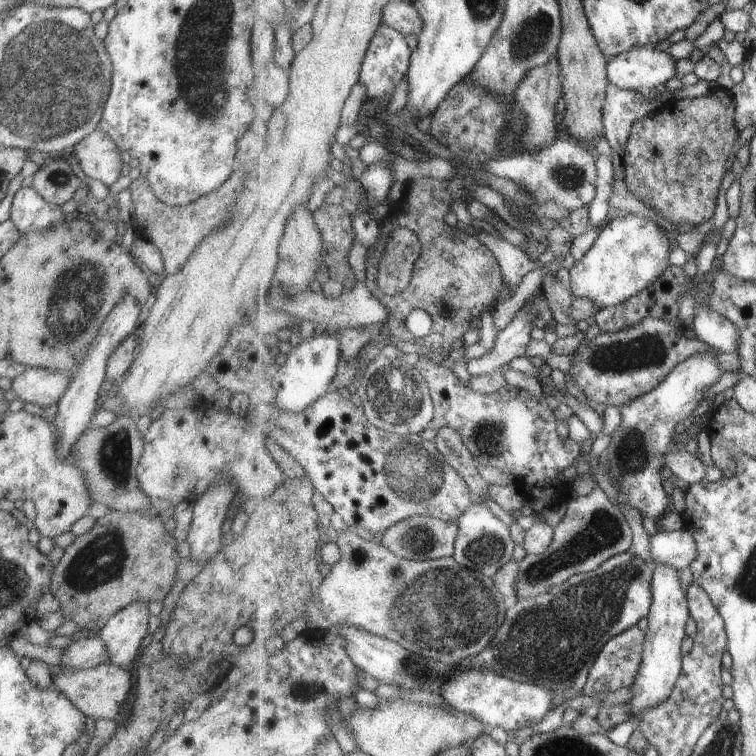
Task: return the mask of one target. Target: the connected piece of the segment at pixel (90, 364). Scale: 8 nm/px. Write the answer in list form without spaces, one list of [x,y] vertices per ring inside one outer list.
[[[124,294],[118,300],[116,306],[108,313],[104,324],[102,324],[102,328],[98,330],[96,338],[92,340],[90,352],[86,354],[84,360],[80,362],[78,370],[74,372],[72,382],[66,386],[64,394],[58,399],[58,412],[54,416],[52,426],[54,426],[56,434],[58,434],[56,444],[60,444],[60,448],[58,448],[58,456],[60,458],[66,458],[70,454],[68,450],[70,450],[72,444],[90,427],[90,420],[92,420],[92,416],[96,412],[96,400],[99,398],[98,391],[105,380],[105,368],[108,358],[110,358],[112,350],[118,346],[118,342],[122,342],[124,338],[128,338],[130,332],[139,330],[138,317],[141,312],[140,304],[130,294]]]

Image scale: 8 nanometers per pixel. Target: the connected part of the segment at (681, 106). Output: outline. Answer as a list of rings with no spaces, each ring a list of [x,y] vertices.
[[[719,87],[704,97],[673,98],[665,103],[656,116],[636,122],[628,144],[628,154],[622,159],[628,189],[647,206],[658,210],[660,215],[681,231],[712,220],[718,208],[720,188],[731,162],[734,161],[732,154],[737,148],[741,133],[736,126],[738,108],[739,102],[732,91]]]

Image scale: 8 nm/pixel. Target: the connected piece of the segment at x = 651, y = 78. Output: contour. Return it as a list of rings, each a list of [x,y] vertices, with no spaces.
[[[640,47],[611,58],[609,77],[620,88],[659,90],[668,80],[676,78],[678,61],[666,51]]]

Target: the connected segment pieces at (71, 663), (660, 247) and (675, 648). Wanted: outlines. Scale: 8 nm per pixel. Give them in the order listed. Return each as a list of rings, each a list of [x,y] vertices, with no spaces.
[[[99,635],[91,638],[81,638],[66,647],[62,652],[59,666],[66,666],[70,670],[86,670],[95,666],[106,664],[110,654],[100,641]]]
[[[628,213],[612,220],[600,233],[592,248],[571,269],[571,286],[576,297],[590,298],[602,309],[630,300],[650,288],[670,268],[670,246],[674,241],[666,237],[665,230],[652,219]]]
[[[660,564],[656,568],[654,587],[654,605],[652,606],[649,621],[651,626],[647,632],[647,645],[644,655],[644,666],[640,668],[638,680],[633,684],[634,698],[629,702],[632,708],[632,717],[644,714],[666,702],[676,688],[676,682],[683,670],[683,642],[687,637],[688,622],[693,617],[688,591],[682,588],[680,572],[672,564]]]

